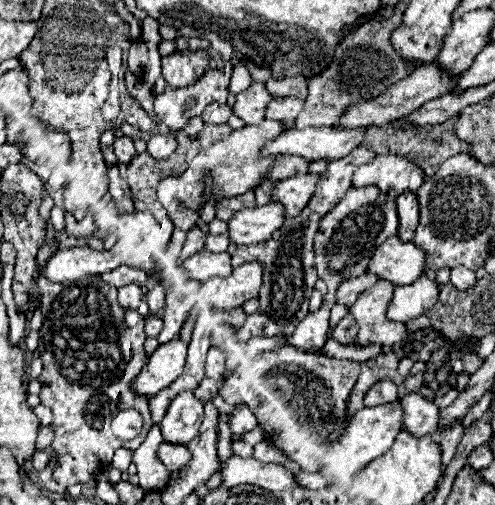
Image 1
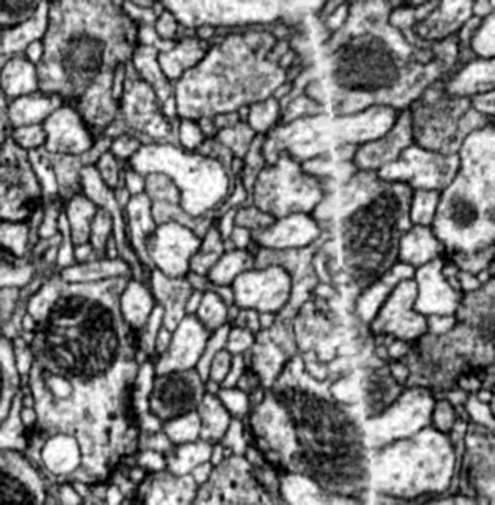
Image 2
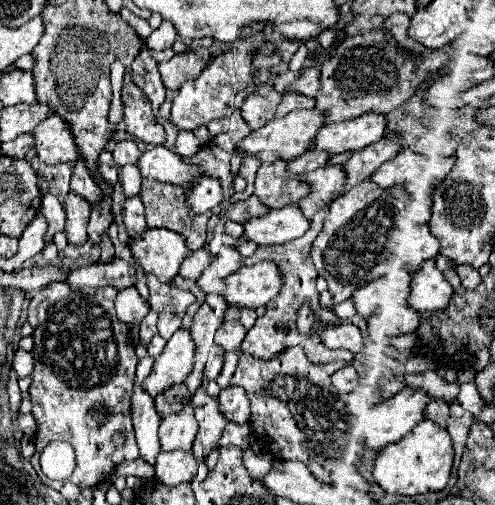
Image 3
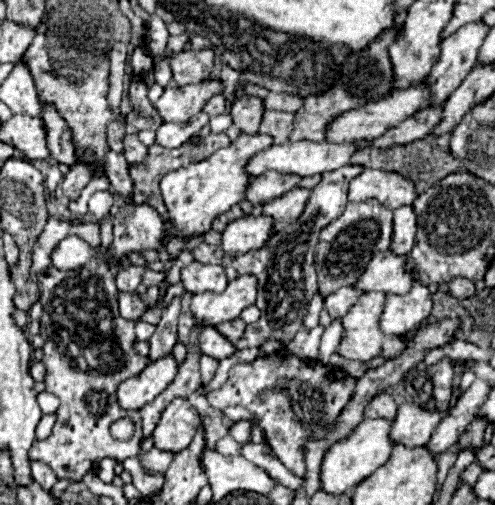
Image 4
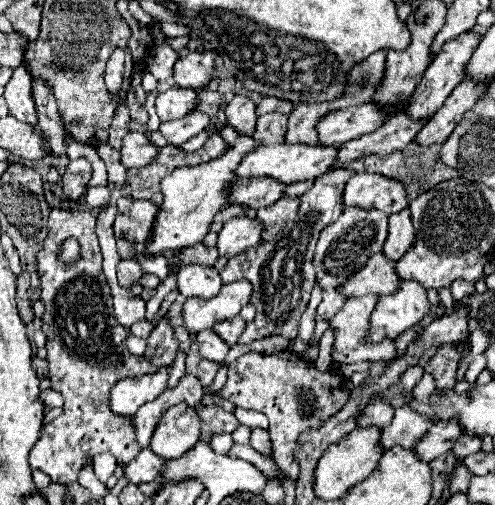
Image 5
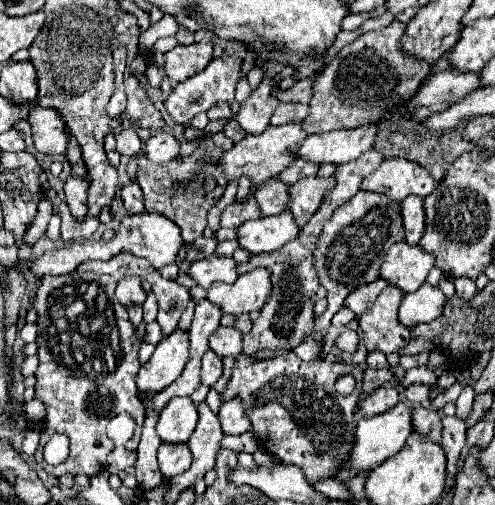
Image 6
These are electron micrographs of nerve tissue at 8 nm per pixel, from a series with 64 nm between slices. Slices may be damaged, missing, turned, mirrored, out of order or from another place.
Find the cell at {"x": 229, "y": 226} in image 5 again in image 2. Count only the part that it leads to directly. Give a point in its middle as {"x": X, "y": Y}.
{"x": 297, "y": 231}

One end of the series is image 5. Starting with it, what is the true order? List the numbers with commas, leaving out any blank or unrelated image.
5, 4, 1, 6, 3, 2

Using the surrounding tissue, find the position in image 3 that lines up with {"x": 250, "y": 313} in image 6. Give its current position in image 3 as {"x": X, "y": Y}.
{"x": 249, "y": 309}

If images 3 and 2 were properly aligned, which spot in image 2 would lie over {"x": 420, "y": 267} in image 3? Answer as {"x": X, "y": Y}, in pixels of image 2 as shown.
{"x": 418, "y": 273}

